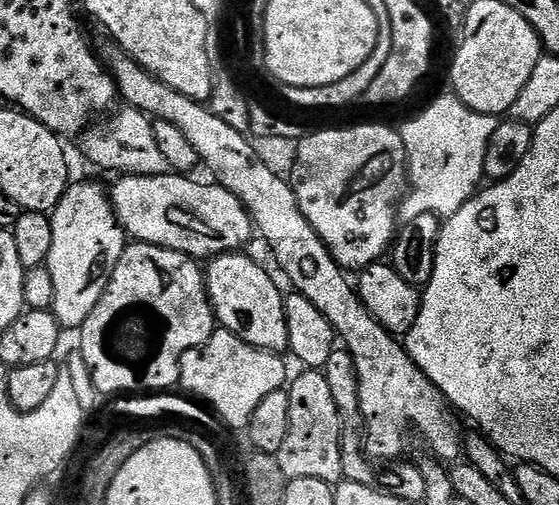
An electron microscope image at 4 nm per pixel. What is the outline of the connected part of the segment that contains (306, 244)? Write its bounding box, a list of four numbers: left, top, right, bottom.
[104,49,464,464]

